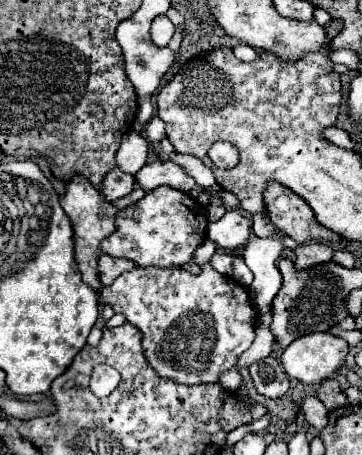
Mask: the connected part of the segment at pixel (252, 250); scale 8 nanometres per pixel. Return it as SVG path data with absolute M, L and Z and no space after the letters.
M254 239L244 249L244 263L254 273L250 285L250 297L260 311L268 311L278 289L282 285L282 275L278 269L278 257L284 245L272 239Z

